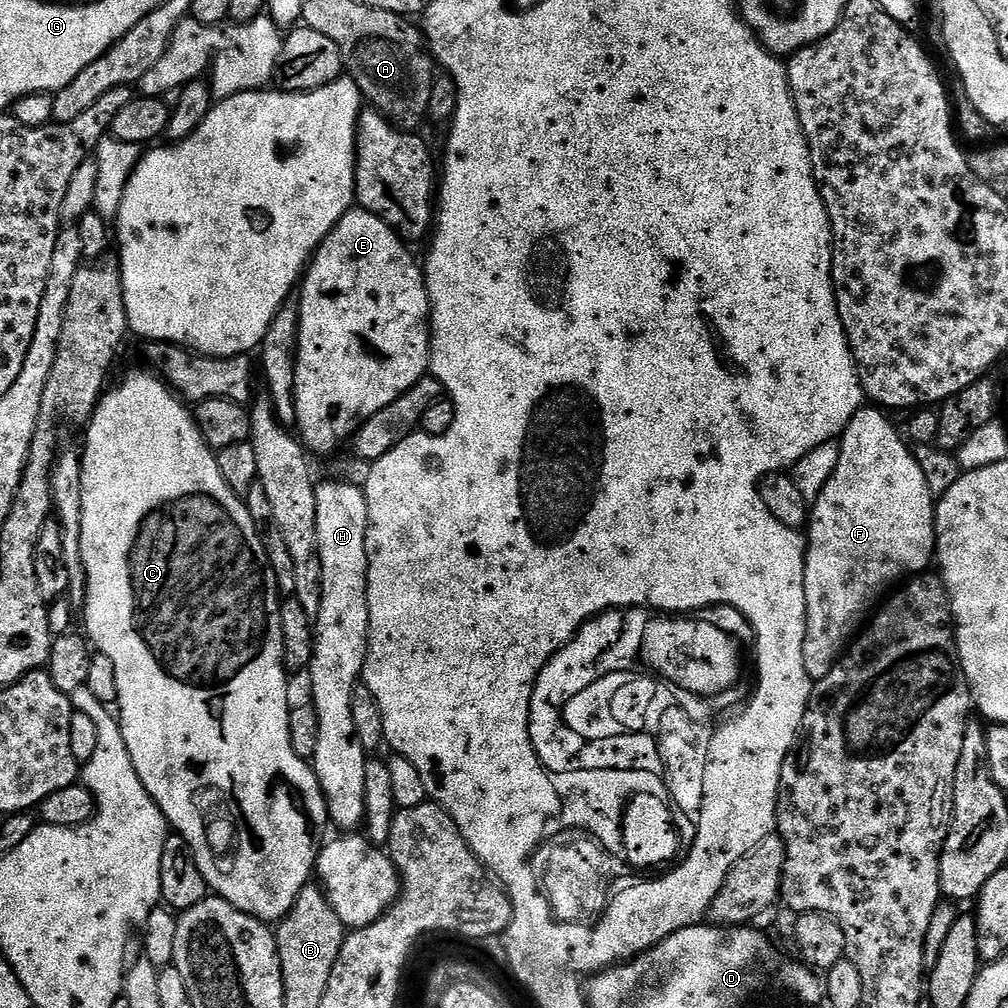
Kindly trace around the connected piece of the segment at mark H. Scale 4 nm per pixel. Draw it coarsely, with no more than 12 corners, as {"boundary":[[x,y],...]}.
{"boundary":[[316,484],[311,758],[328,819],[363,825],[352,695],[368,657],[368,503]]}

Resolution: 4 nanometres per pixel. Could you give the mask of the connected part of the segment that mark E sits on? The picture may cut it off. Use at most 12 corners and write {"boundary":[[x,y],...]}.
{"boundary":[[356,206],[298,292],[296,422],[328,456],[423,380],[421,265]]}

